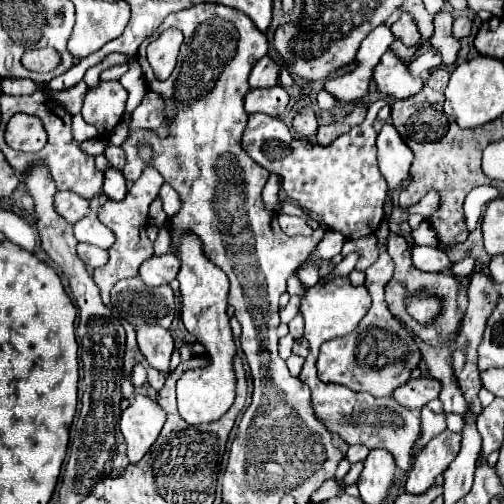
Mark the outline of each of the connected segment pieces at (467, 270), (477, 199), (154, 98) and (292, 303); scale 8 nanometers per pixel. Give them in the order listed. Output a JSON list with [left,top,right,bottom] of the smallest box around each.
[[451,258,475,278],[465,186,499,232],[129,90,167,136],[279,296,299,322]]

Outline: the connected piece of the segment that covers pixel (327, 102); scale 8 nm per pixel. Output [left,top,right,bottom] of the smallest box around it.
[317,88,337,110]

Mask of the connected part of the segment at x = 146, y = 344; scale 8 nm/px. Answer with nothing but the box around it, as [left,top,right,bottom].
[137,324,173,372]

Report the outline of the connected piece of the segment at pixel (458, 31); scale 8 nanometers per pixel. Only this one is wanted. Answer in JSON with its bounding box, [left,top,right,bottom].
[453,16,471,40]

